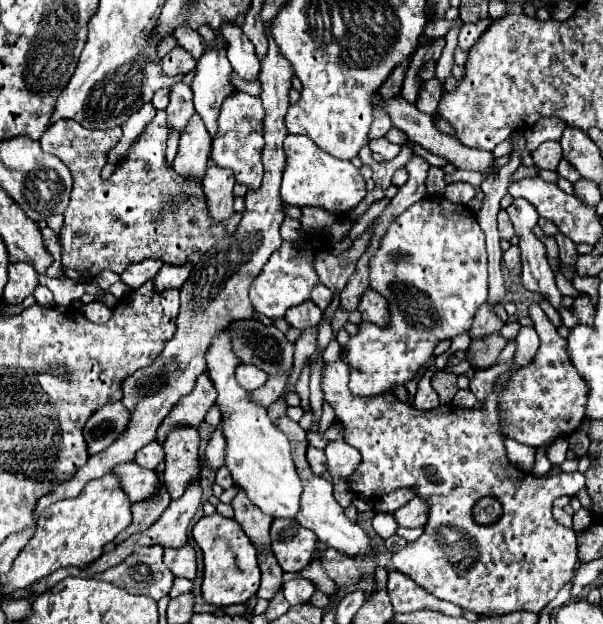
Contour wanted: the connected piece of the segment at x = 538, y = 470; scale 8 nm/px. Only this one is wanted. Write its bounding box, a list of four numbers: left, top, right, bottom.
[532,444,552,477]

